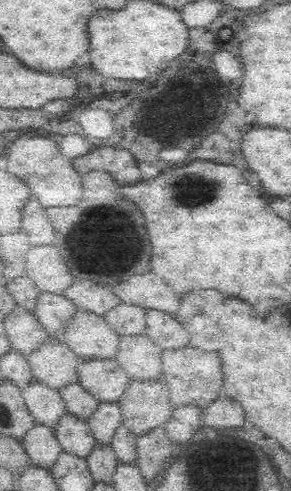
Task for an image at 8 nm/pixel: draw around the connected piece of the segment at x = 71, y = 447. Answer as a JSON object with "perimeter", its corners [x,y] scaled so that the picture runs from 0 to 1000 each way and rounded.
{"perimeter":[[[223,839],[175,874],[220,923],[289,933],[330,900],[292,853],[247,841]]]}

